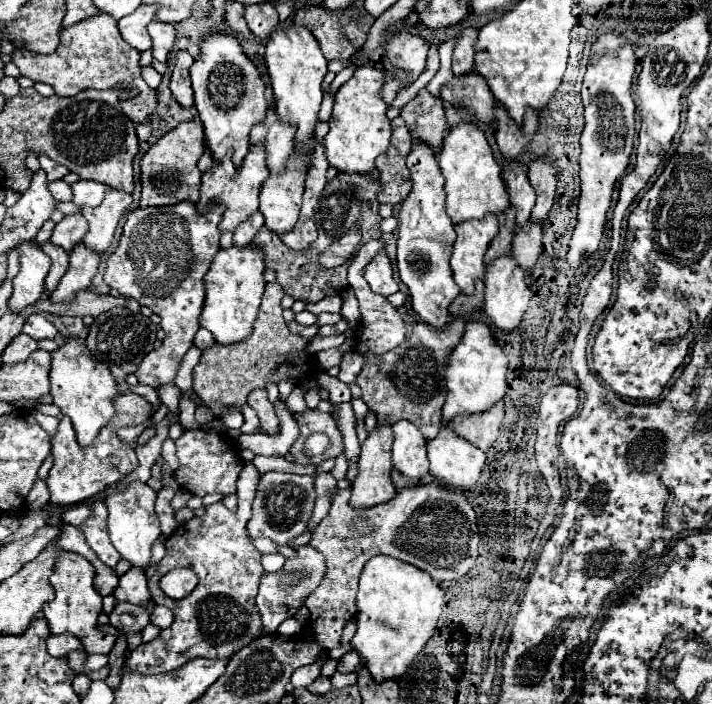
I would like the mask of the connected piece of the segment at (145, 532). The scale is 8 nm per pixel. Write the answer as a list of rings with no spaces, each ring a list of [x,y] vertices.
[[[132,481],[126,489],[110,489],[104,503],[108,509],[108,535],[112,545],[120,551],[122,559],[132,561],[134,567],[144,567],[150,559],[152,543],[162,535],[158,515],[154,511],[156,491],[148,487],[148,483]]]

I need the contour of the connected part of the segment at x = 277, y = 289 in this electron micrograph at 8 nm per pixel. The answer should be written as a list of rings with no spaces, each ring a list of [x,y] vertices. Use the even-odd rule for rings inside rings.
[[[268,283],[260,313],[254,321],[250,337],[246,341],[238,341],[236,345],[210,345],[202,351],[200,363],[194,367],[194,391],[198,397],[214,411],[214,415],[222,415],[224,405],[240,407],[246,403],[246,395],[252,389],[266,387],[270,381],[278,383],[284,379],[290,379],[298,383],[304,375],[314,375],[314,357],[306,351],[308,341],[302,337],[294,337],[282,319],[282,307],[280,301],[284,297],[284,291],[278,283]]]

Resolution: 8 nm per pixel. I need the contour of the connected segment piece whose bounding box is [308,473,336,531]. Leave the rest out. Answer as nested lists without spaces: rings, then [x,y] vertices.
[[[322,473],[314,477],[314,487],[316,487],[316,503],[314,503],[314,513],[310,517],[310,531],[326,517],[330,511],[332,503],[332,491],[336,489],[336,479],[330,473]]]

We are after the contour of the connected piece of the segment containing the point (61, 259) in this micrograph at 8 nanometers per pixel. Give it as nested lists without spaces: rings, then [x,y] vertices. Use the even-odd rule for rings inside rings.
[[[48,241],[42,245],[42,249],[44,249],[44,251],[50,255],[50,259],[52,259],[52,267],[50,267],[48,275],[46,275],[46,291],[52,293],[52,291],[56,289],[58,281],[62,279],[62,275],[64,275],[66,269],[68,269],[68,253],[66,253],[64,249],[58,249],[58,245],[50,245]]]

